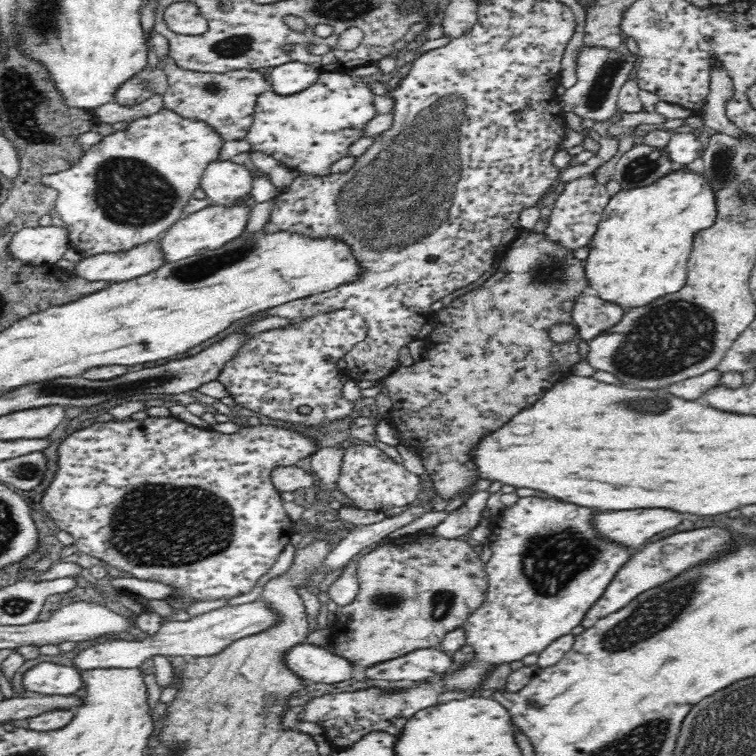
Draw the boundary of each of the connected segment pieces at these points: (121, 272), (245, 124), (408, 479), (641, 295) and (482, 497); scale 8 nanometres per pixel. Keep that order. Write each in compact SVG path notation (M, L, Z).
M150 242L125 253L104 253L76 261L73 276L90 282L120 283L144 276L164 264L159 243Z
M154 31L151 32L151 45L154 52L159 58L166 60L168 90L163 94L163 108L177 114L180 118L203 122L214 130L224 142L247 140L258 98L266 92L273 91L266 76L260 70L249 70L248 68L220 74L179 70L164 53L166 52L166 42L164 37L160 37Z
M357 442L344 450L337 489L346 496L352 508L386 512L396 506L406 507L416 501L420 492L420 477L406 469L406 465L392 460L375 444Z
M682 167L650 186L622 189L610 200L589 242L588 258L583 264L587 286L596 290L596 296L600 300L622 309L648 306L662 296L682 290L688 282L688 262L692 254L693 236L703 228L712 226L717 216L713 192L701 173L684 171Z
M490 490L475 492L469 499L455 511L452 511L445 520L435 526L434 534L447 539L457 539L458 536L467 535L478 526L480 512L486 506Z

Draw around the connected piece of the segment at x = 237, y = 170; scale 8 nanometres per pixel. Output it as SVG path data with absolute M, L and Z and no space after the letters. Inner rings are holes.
M216 160L206 167L199 186L206 192L207 199L210 200L211 204L217 205L218 207L252 207L254 203L252 202L250 192L252 192L254 177L252 177L250 172L243 164Z

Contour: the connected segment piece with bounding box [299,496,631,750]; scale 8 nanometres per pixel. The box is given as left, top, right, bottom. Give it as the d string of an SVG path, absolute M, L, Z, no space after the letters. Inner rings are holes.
M530 496L522 497L512 506L507 507L499 515L492 517L491 534L486 543L486 548L490 555L487 560L486 573L488 573L489 586L486 594L486 600L482 603L482 606L466 620L464 623L464 629L466 629L466 644L472 646L474 649L474 656L468 657L458 668L453 668L448 673L444 673L441 676L432 678L426 681L418 681L417 683L400 683L394 684L390 688L368 688L364 690L356 690L356 692L340 692L340 694L324 694L322 696L311 698L306 704L302 705L300 722L314 722L318 724L323 730L325 738L328 738L328 742L332 744L332 748L346 750L346 748L352 748L356 742L360 742L366 734L370 732L386 732L394 738L402 738L402 732L404 732L404 726L406 722L420 710L424 708L430 708L430 706L436 706L440 702L444 702L450 695L456 695L458 693L467 693L469 690L478 690L482 688L484 680L488 680L490 672L494 668L498 668L500 664L510 664L510 662L516 662L516 660L522 660L530 654L540 654L551 642L554 642L559 636L564 636L571 632L571 630L580 625L584 615L590 610L590 607L600 598L600 595L606 590L608 583L614 578L618 569L630 558L630 551L622 549L615 545L606 543L600 538L595 530L589 524L591 514L595 513L594 509L586 508L584 506L578 506L575 504L564 504L564 502L556 502L556 500L544 500L544 498Z

